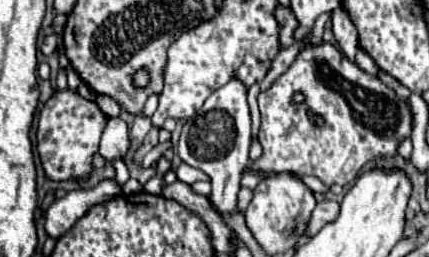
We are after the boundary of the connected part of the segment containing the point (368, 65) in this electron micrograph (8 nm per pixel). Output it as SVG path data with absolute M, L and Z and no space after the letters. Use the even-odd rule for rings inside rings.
M361 48L356 54L355 64L364 71L367 71L367 73L371 73L371 75L378 74L377 65L375 64L373 59L368 55L368 53Z

